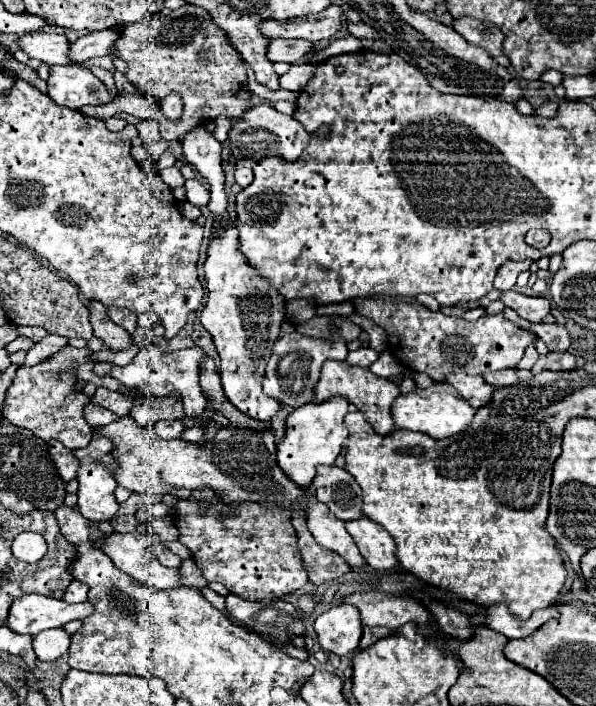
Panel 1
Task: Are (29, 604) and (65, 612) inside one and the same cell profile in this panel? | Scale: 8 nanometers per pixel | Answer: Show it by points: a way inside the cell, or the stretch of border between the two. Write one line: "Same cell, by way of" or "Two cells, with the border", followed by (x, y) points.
Same cell, by way of (64, 613)

